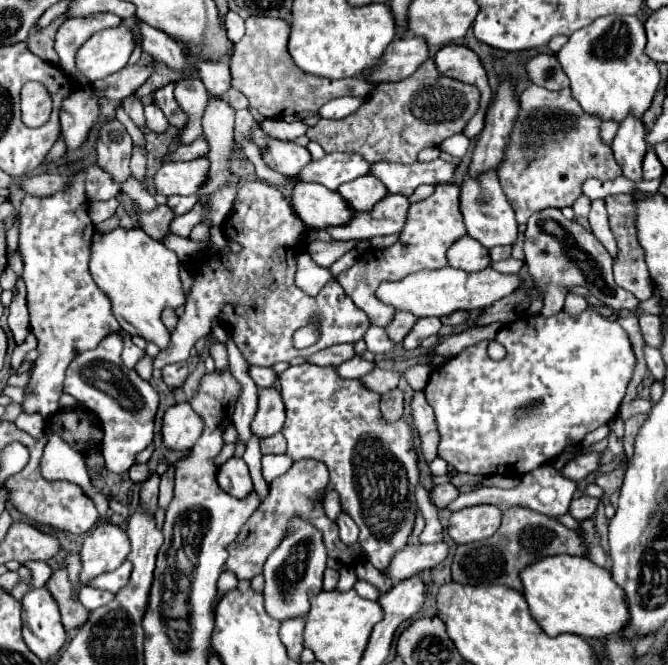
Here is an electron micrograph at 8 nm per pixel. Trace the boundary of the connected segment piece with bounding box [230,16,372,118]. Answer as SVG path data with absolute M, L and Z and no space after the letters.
M250 16L246 18L246 34L232 48L230 74L232 88L240 91L250 102L252 108L258 108L266 118L278 118L284 114L298 112L318 112L324 102L340 96L366 96L372 86L362 78L344 78L328 80L302 72L292 56L288 54L290 24L280 18L270 16Z

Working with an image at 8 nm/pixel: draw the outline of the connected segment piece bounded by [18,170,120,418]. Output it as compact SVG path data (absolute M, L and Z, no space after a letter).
M78 170L70 174L66 188L60 194L52 196L26 196L22 200L22 206L18 210L20 214L20 256L24 262L24 272L22 280L28 290L28 312L30 312L30 330L38 340L38 360L34 362L34 374L32 380L26 388L26 402L22 404L26 414L42 414L42 418L48 418L50 412L58 410L58 398L62 396L62 384L64 384L64 374L68 364L84 350L92 350L98 346L98 342L120 330L118 320L112 314L112 306L108 296L96 286L88 272L88 260L90 260L90 240L94 234L94 224L88 216L88 198L84 192L84 180L86 172Z

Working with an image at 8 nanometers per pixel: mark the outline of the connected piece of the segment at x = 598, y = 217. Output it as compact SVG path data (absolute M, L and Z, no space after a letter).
M594 200L592 202L592 210L588 214L588 220L590 220L590 228L592 228L594 236L606 246L610 256L616 260L618 244L616 244L616 236L612 234L610 226L608 226L608 212L606 212L604 200Z

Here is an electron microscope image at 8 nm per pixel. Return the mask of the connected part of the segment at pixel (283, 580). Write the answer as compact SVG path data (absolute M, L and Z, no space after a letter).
M292 518L288 534L264 564L266 612L276 620L306 614L310 610L310 594L318 594L322 590L322 574L326 568L326 560L328 554L324 550L320 530L316 530L316 526L312 526L310 522L304 522L304 518Z

